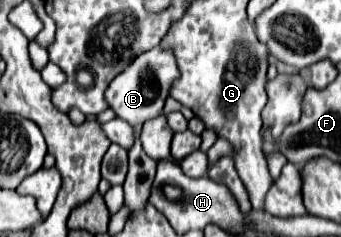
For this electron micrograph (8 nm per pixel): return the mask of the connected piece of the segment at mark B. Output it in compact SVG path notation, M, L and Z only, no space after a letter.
M159 45L151 51L145 51L143 55L137 55L133 59L133 63L111 81L111 87L107 87L107 91L105 91L105 99L107 99L109 107L117 113L119 119L137 127L137 125L145 123L147 119L161 115L163 103L169 95L169 87L177 77L179 77L179 71L175 65L173 51L163 49Z

